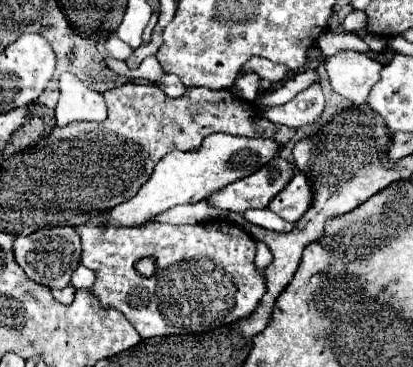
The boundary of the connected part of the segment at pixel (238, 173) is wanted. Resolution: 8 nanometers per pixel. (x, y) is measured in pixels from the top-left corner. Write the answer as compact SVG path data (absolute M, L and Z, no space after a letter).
M215 133L215 135L209 135L203 141L203 145L195 151L171 151L157 163L153 175L139 189L139 193L127 203L121 203L113 207L111 211L105 211L101 215L101 223L103 225L113 223L115 227L145 225L155 215L175 205L199 203L207 199L211 193L217 193L219 189L227 187L229 183L243 179L249 173L255 173L257 169L261 169L261 165L269 163L271 157L277 153L277 147L279 145L269 139L249 139L249 137L237 137L227 133Z

